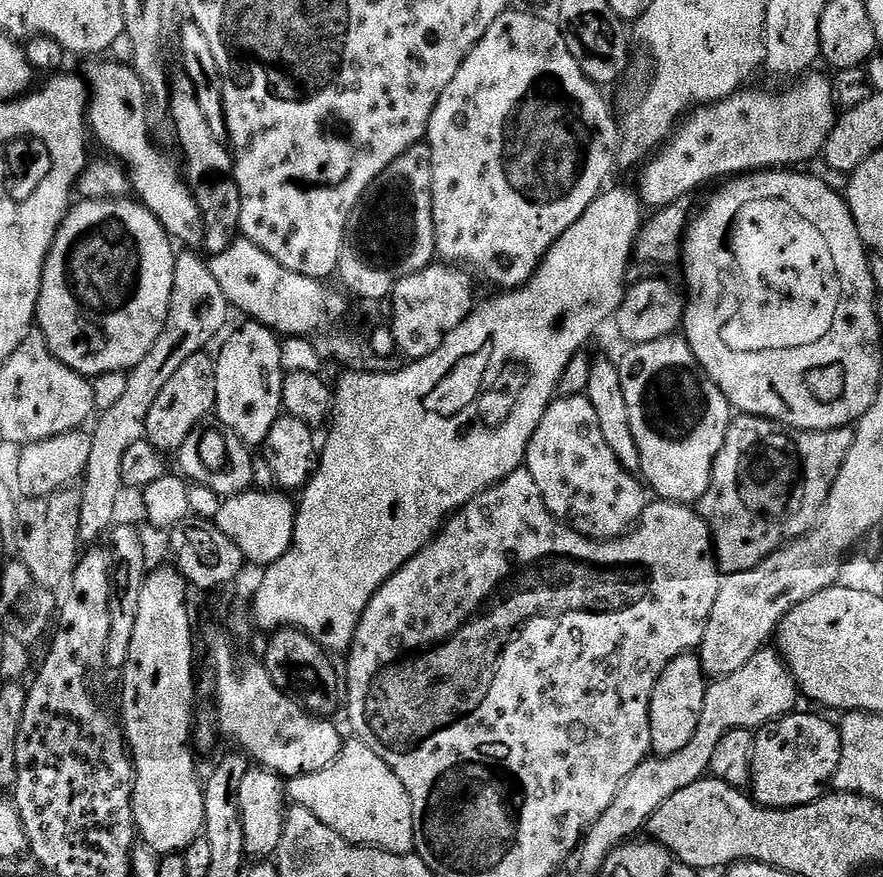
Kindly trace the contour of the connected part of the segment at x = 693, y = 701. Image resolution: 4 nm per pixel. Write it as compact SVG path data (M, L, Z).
M695 655L680 656L660 677L660 687L654 697L652 718L652 751L657 757L669 758L690 746L702 718L709 681L701 661Z

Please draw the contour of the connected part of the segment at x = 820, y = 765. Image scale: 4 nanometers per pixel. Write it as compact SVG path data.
M791 714L781 719L769 731L769 736L757 739L754 765L754 799L771 809L804 808L825 795L827 784L833 783L840 768L842 732L820 716Z

